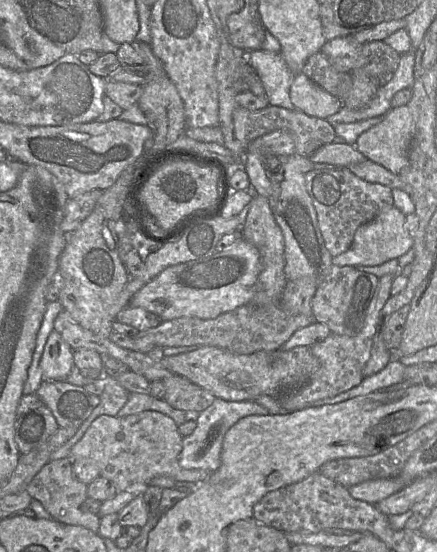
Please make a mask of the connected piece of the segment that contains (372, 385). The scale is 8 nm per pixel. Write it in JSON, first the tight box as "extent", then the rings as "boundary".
{"extent":[313,358,406,406],"boundary":[[[393,358],[381,371],[364,377],[361,384],[351,388],[334,397],[318,400],[313,406],[323,406],[340,403],[357,396],[367,395],[371,392],[385,389],[391,385],[404,381],[404,370],[406,366],[401,363],[399,358]]]}

